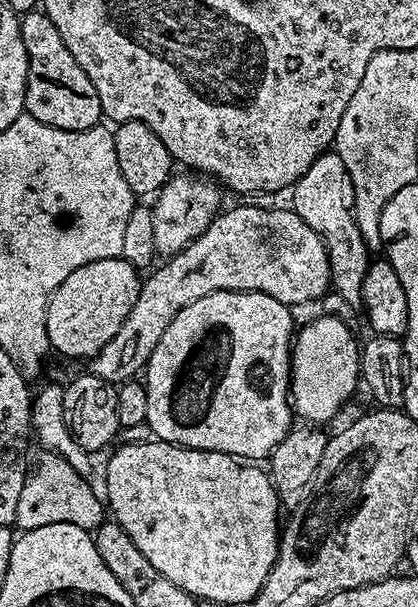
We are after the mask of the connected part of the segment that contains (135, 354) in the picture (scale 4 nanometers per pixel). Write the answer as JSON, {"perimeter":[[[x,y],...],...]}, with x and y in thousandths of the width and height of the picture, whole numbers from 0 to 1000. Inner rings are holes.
{"perimeter":[[[579,336],[543,349],[541,344],[524,348],[488,386],[478,386],[440,414],[388,433],[397,435],[380,433],[356,450],[361,455],[340,461],[325,504],[316,504],[306,524],[297,524],[297,537],[287,537],[268,563],[258,563],[258,570],[239,575],[213,595],[213,611],[261,633],[280,636],[323,624],[364,590],[364,577],[373,577],[373,563],[392,550],[402,530],[411,530],[440,504],[459,504],[469,491],[488,491],[510,481],[620,481],[641,484],[641,491],[660,491],[660,498],[672,501],[706,504],[739,494],[768,496],[792,473],[789,427],[778,399],[761,390],[756,379],[746,379],[746,372],[737,372],[737,366],[727,366],[727,359],[711,356],[691,341],[615,343],[608,336]]]}

